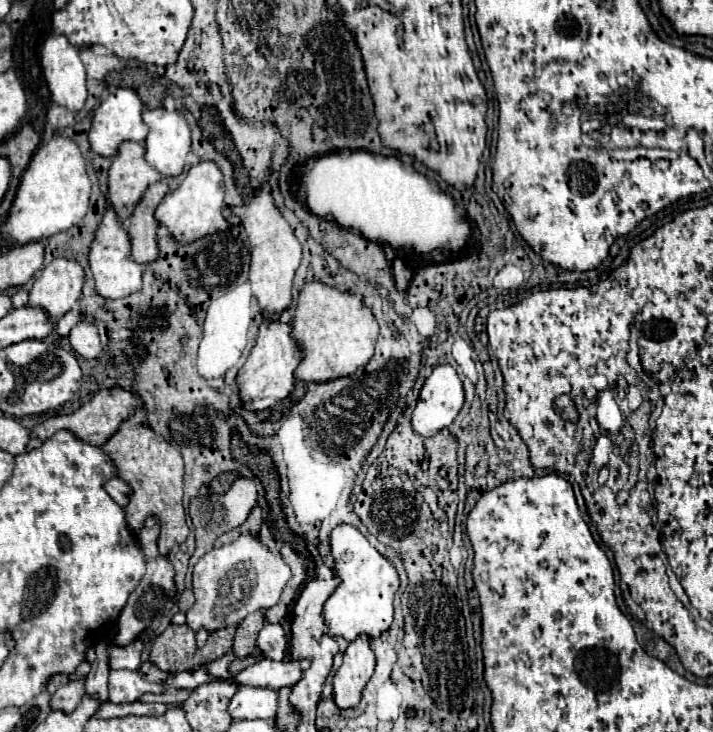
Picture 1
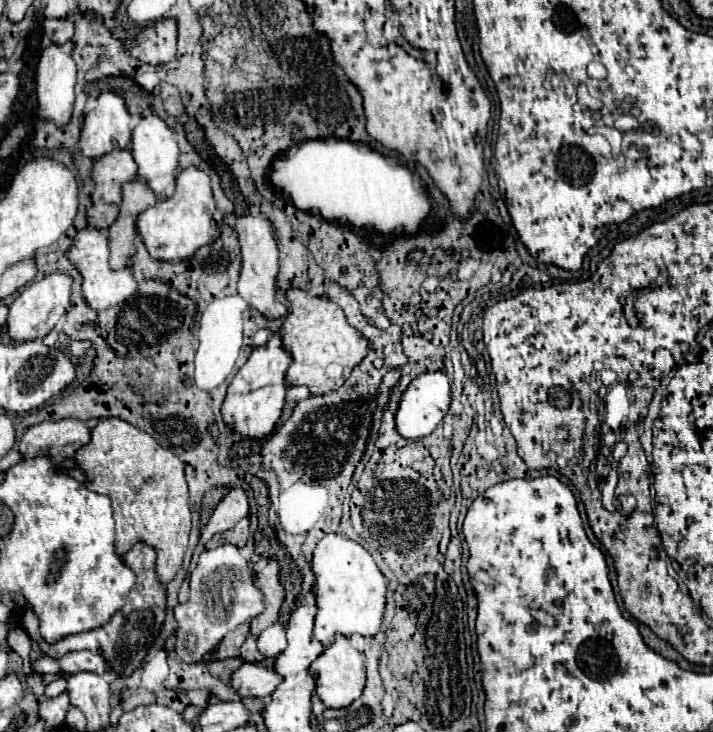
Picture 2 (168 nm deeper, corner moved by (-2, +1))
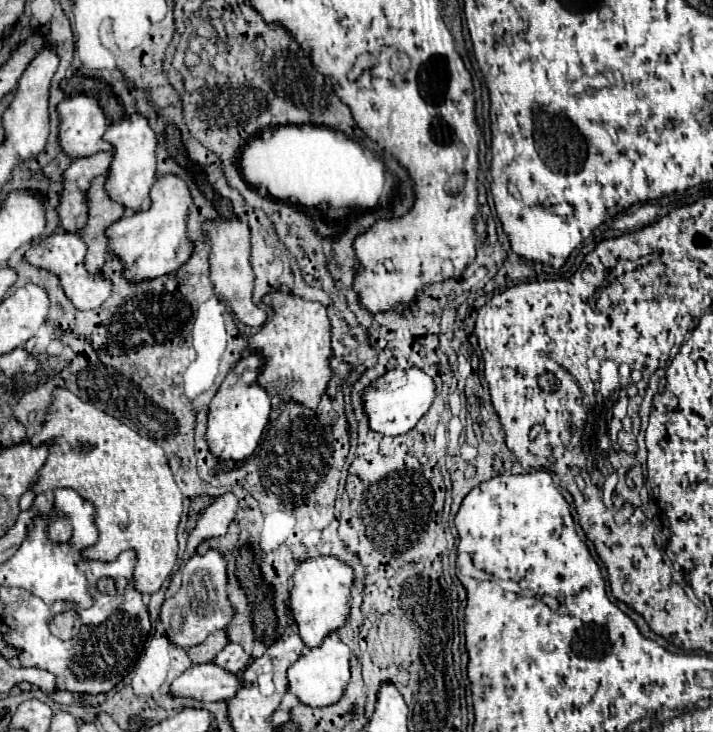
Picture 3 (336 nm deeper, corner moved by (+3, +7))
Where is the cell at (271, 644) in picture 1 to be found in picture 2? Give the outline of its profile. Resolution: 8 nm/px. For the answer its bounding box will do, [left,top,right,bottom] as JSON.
[241,637,265,663]

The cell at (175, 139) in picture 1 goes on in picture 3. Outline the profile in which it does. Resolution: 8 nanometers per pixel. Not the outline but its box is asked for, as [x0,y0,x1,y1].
[102,113,156,211]

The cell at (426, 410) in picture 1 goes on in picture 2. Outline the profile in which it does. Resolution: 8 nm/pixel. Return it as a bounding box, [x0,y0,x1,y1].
[395,371,451,439]

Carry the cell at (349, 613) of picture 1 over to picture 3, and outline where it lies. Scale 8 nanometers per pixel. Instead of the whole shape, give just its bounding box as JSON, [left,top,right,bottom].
[290,555,352,649]

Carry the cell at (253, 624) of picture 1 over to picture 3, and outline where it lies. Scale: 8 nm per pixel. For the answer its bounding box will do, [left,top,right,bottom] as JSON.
[188,631,226,665]

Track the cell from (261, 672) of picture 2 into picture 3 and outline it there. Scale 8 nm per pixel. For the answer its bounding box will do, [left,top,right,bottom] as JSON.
[170,663,240,701]

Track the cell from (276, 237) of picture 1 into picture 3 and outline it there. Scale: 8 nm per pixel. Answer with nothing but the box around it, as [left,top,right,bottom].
[202,219,266,327]

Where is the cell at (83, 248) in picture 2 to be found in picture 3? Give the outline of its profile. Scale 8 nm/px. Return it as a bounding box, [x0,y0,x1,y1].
[24,231,112,311]

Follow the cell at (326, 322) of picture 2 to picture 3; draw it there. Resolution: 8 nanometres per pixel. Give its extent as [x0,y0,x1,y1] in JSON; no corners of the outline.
[248,293,332,409]

